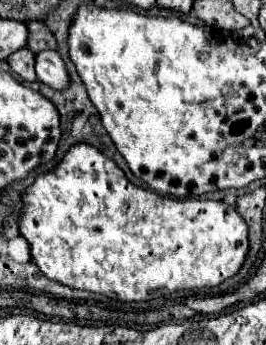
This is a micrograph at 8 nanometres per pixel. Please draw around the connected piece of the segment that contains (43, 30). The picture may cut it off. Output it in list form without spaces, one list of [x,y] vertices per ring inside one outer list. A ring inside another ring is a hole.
[[[30,21],[28,31],[30,31],[30,41],[28,41],[30,51],[40,53],[40,51],[48,51],[48,49],[58,49],[56,37],[52,35],[52,31],[48,31],[46,23]]]

